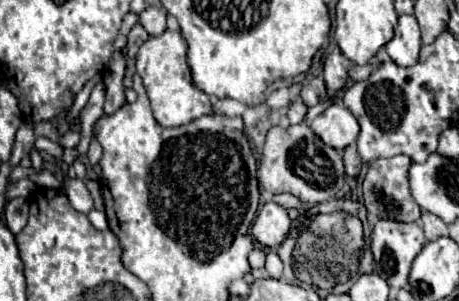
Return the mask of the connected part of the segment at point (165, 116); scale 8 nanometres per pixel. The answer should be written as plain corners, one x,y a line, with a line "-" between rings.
166,30
160,36
150,36
140,46
138,56
136,56
136,70
142,76
146,94
152,104
154,118
164,128
184,126
200,116
212,114
210,96
204,94
192,80
192,72
186,62
186,52
188,52
188,46
182,34
174,30

